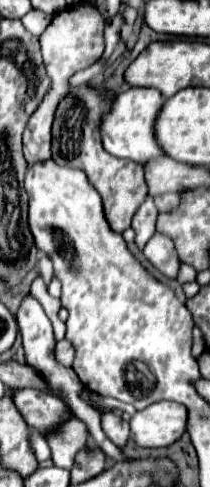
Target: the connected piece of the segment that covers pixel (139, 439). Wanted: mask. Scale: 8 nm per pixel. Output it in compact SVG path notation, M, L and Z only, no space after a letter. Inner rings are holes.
M159 401L137 411L131 421L131 441L139 447L167 447L185 431L187 409L173 401Z

